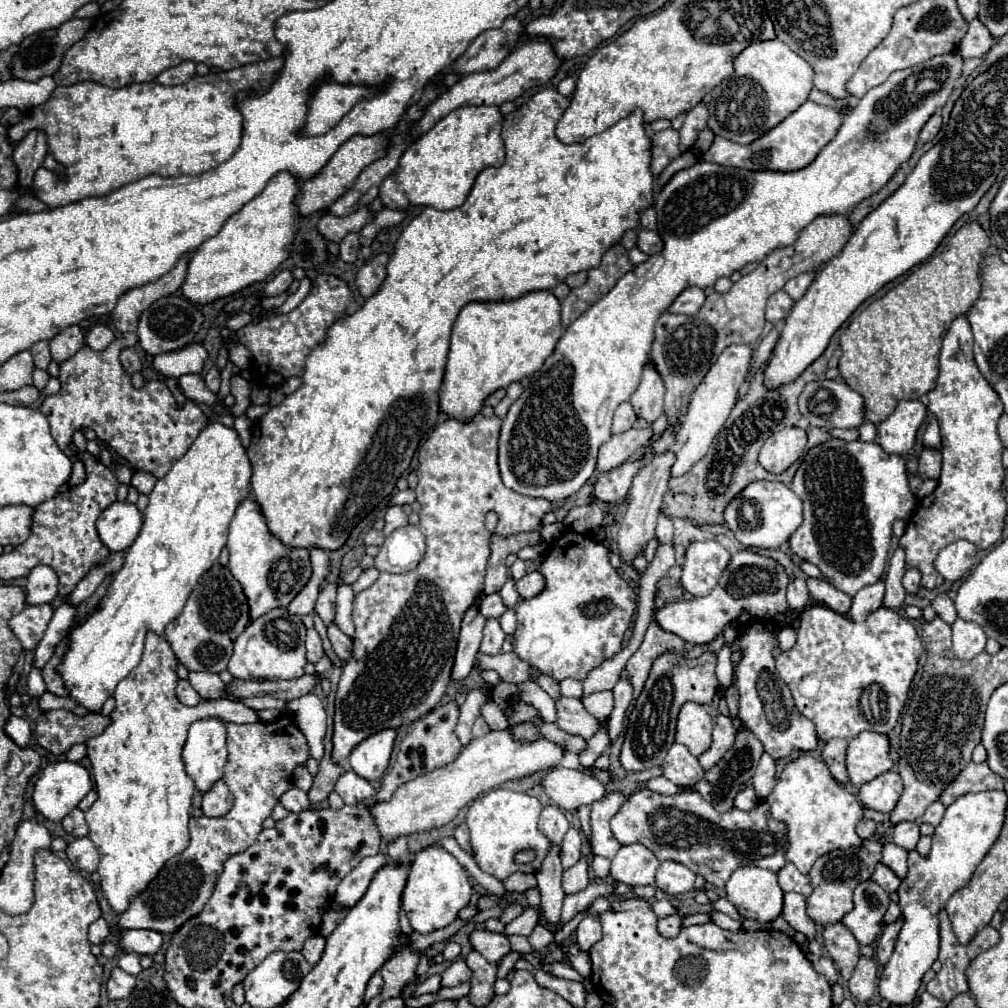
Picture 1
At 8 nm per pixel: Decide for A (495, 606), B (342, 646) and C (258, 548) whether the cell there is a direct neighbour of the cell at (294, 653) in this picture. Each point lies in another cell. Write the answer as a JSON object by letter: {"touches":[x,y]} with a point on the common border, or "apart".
{"A":"apart","B":"apart","C":{"touches":[268,611]}}

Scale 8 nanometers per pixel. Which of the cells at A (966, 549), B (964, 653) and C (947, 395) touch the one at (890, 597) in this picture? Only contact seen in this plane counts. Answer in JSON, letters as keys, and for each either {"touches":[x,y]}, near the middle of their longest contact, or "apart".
{"A":"apart","B":"apart","C":{"touches":[904,556]}}

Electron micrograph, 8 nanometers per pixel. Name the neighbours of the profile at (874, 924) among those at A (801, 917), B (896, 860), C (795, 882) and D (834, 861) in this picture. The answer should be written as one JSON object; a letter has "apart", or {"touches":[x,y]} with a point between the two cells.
{"A":"apart","B":"apart","C":"apart","D":{"touches":[852,898]}}

